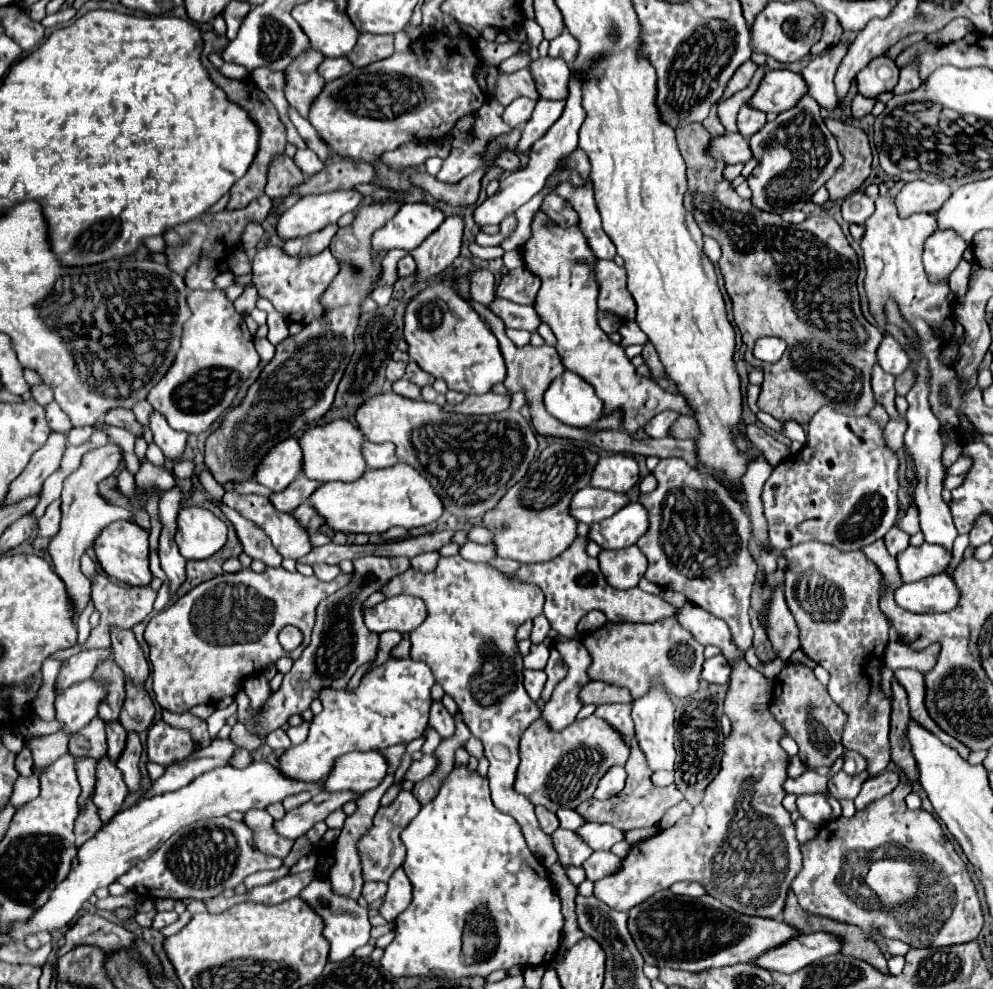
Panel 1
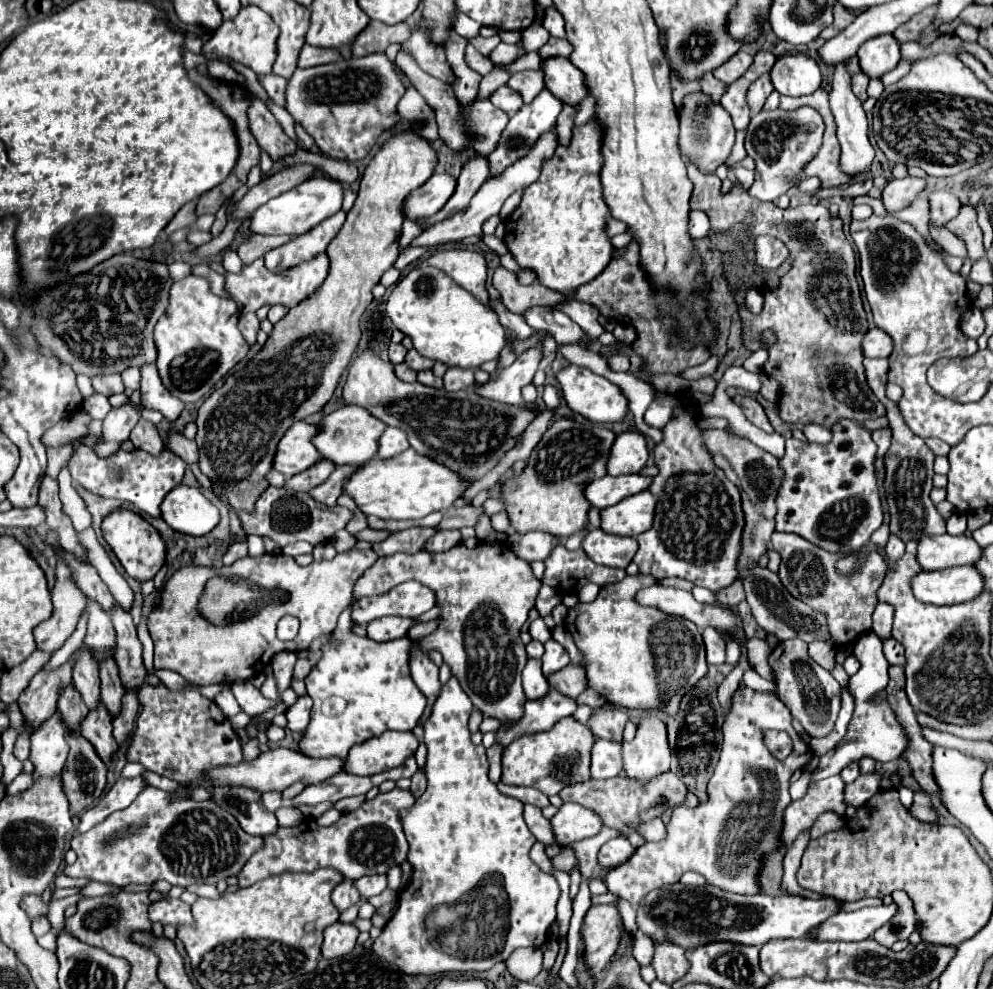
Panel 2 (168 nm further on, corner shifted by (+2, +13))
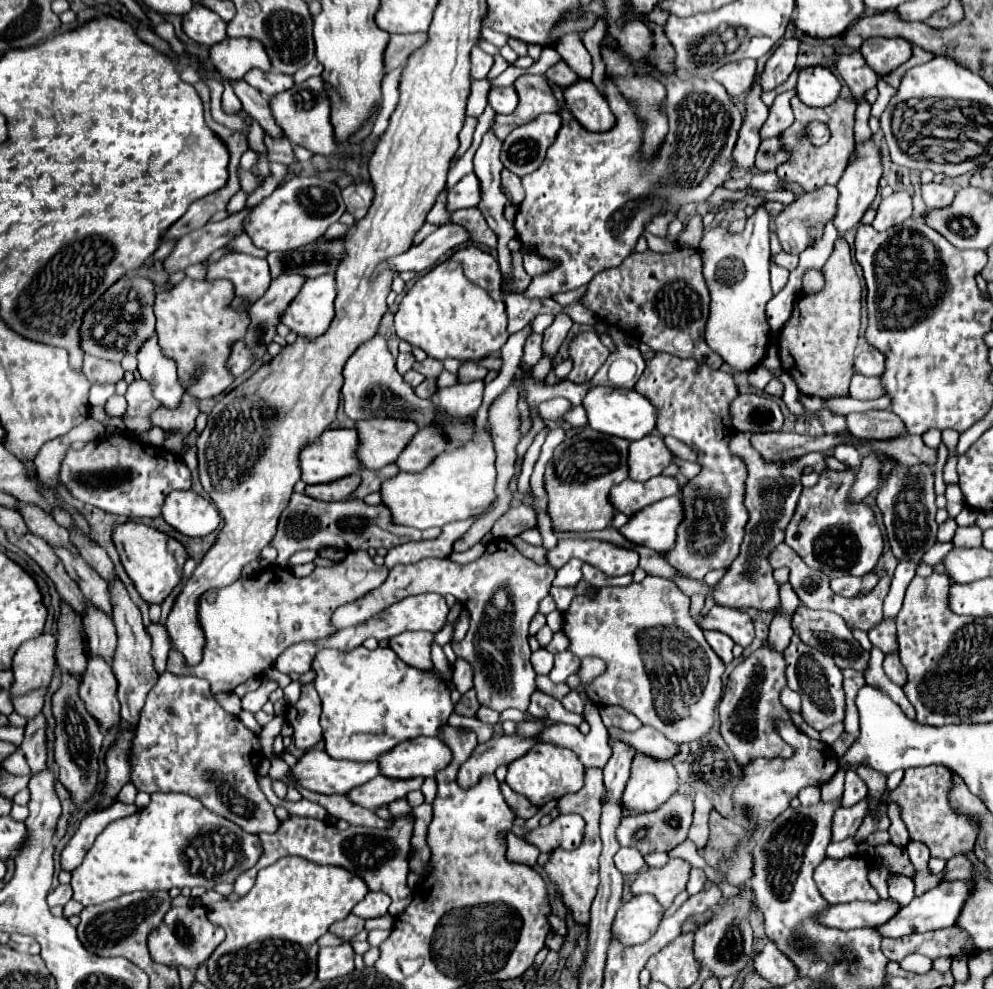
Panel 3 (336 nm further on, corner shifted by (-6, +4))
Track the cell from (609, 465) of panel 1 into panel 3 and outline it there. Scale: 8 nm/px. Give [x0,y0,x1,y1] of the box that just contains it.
[629,434,673,482]

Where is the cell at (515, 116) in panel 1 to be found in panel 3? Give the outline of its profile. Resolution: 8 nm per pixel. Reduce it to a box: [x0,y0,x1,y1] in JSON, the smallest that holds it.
[487,86,517,114]

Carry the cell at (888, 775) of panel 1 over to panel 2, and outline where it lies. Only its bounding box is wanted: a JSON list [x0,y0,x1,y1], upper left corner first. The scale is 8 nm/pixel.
[845,773,881,807]

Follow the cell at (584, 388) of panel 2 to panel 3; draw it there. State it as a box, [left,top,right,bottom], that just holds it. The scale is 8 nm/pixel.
[583,386,657,442]

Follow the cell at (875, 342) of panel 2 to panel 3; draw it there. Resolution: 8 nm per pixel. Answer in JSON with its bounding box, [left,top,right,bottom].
[855,348,885,376]

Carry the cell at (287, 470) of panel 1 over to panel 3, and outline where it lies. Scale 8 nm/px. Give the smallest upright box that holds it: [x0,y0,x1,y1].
[301,430,361,484]

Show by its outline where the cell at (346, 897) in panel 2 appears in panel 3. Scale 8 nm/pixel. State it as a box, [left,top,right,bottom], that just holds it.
[329,914,365,944]

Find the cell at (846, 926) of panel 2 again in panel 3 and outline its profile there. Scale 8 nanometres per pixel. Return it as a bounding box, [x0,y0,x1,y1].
[877,880,973,938]

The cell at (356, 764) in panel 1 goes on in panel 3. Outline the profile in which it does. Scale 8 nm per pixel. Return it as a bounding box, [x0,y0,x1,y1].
[379,738,451,778]

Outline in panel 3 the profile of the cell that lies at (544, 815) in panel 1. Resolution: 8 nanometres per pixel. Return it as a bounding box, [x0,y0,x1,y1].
[499,782,539,820]

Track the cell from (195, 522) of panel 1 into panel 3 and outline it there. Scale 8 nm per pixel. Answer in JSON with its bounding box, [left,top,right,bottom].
[163,490,221,536]

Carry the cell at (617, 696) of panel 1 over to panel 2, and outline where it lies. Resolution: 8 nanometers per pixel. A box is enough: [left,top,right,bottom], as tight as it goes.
[549,665,589,697]

